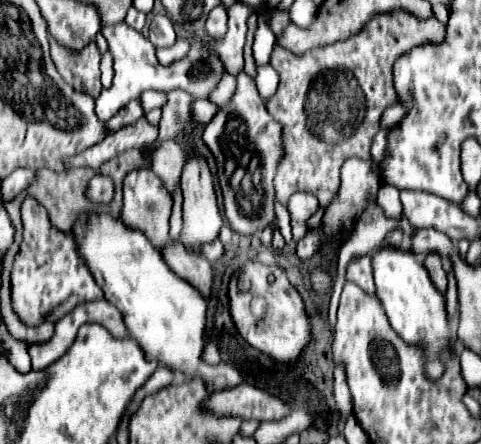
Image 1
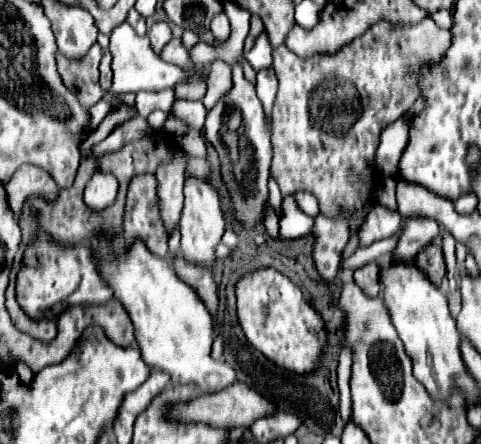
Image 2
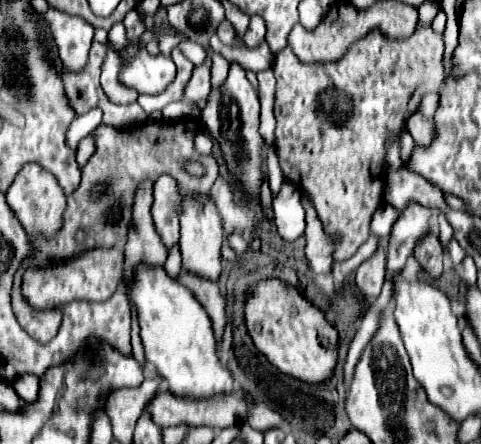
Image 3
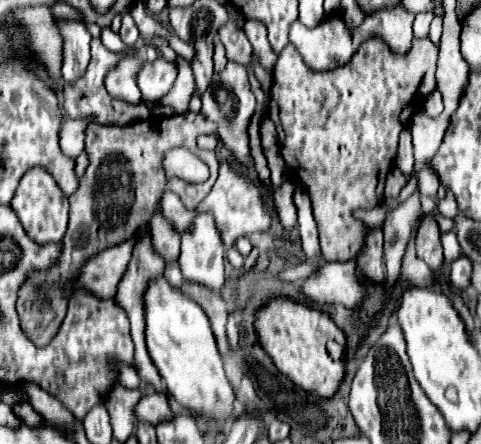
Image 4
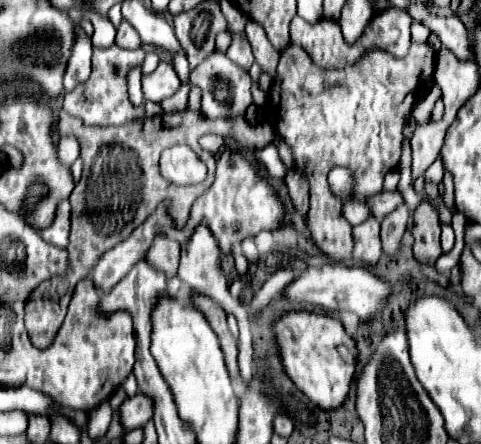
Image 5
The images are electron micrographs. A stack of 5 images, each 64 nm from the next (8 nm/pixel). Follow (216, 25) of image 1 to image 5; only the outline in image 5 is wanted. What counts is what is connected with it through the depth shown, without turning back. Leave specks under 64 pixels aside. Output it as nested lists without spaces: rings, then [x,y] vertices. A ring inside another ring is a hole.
[[[230,32],[230,36],[232,36],[232,42],[230,42],[230,46],[228,46],[226,56],[228,56],[234,64],[242,66],[244,70],[250,70],[250,66],[254,64],[254,56],[252,56],[252,48],[250,48],[250,44],[248,44],[248,38],[242,36],[242,34],[236,34],[236,32]]]

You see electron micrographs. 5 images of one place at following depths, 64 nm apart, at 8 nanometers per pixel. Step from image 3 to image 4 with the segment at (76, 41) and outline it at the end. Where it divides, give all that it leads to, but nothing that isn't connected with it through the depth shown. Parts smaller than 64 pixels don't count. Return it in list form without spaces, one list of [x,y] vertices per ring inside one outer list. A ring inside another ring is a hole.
[[[56,20],[62,36],[62,76],[74,82],[84,76],[90,62],[90,32],[82,20]]]

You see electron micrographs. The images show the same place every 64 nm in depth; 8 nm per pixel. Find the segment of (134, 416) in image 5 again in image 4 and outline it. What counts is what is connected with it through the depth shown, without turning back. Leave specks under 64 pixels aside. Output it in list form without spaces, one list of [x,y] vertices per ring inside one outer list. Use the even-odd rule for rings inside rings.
[[[146,390],[142,400],[136,406],[136,420],[144,420],[150,424],[160,424],[160,420],[170,420],[172,418],[172,408],[168,404],[168,396],[164,392],[156,390]]]

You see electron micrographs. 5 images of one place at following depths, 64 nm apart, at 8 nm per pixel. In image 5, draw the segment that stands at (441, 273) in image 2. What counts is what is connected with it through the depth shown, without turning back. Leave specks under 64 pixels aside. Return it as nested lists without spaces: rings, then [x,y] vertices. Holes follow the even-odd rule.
[[[424,200],[414,212],[414,258],[420,264],[434,266],[436,260],[442,256],[440,248],[440,222],[436,210]]]

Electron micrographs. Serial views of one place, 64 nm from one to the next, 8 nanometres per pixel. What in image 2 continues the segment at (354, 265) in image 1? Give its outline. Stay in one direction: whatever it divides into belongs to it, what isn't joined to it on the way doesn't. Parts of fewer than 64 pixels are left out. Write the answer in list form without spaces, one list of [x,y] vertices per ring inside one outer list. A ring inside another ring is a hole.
[[[368,262],[366,266],[354,270],[354,280],[362,288],[364,294],[368,296],[378,296],[380,294],[380,282],[378,282],[378,262]]]

